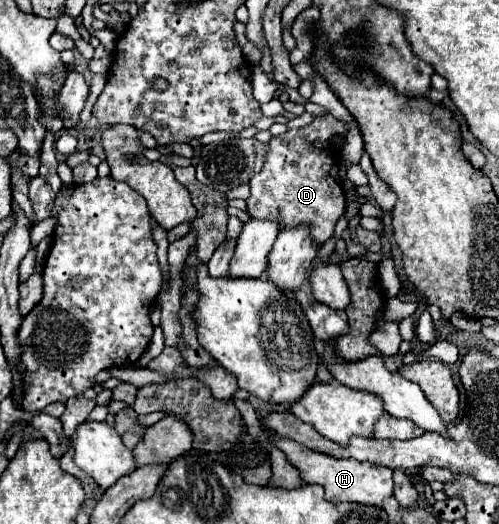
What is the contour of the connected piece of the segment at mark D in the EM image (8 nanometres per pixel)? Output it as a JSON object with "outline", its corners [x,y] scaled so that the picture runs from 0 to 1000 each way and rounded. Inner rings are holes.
{"outline":[[[653,216],[637,219],[617,242],[577,246],[569,258],[541,265],[529,323],[501,342],[497,406],[513,418],[557,418],[565,433],[621,429],[621,445],[637,464],[661,456],[693,395],[685,349],[661,338],[661,319],[673,311],[669,261],[685,258],[693,258],[689,235]]]}

